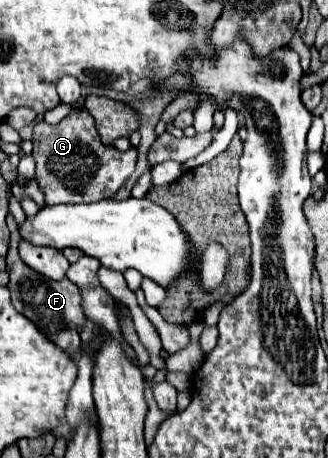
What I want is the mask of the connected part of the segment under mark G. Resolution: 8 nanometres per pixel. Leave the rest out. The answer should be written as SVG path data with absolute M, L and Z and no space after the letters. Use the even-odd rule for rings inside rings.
M87 109L73 111L57 125L47 125L45 121L33 127L33 157L37 161L37 183L45 193L47 205L57 203L91 203L101 199L111 199L113 193L125 183L133 173L137 161L137 147L127 153L115 147L105 147L97 135L93 117Z

